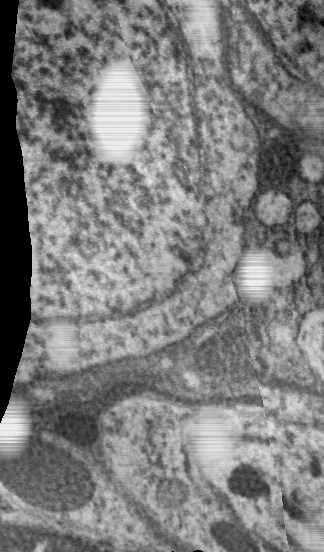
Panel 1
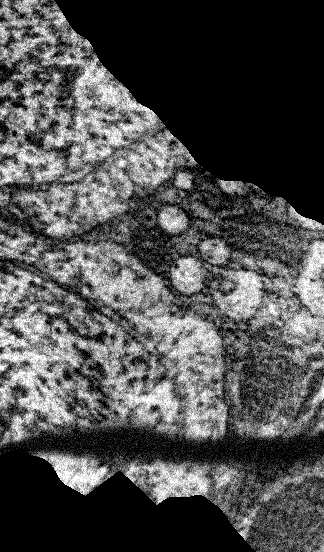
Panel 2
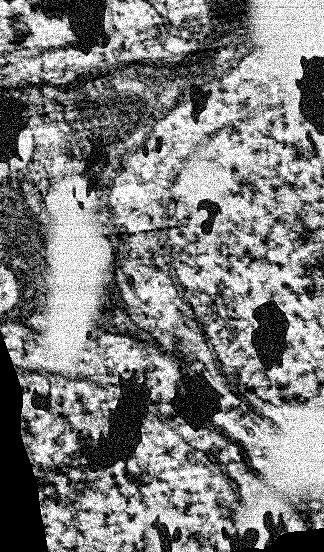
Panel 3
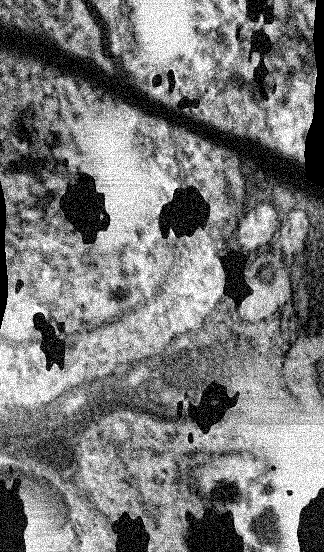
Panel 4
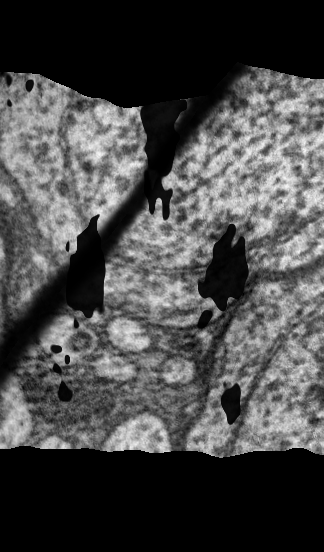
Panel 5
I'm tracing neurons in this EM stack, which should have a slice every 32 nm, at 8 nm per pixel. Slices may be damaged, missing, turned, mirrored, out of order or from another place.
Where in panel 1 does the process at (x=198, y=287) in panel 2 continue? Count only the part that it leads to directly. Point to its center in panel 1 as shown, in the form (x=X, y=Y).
(x=273, y=208)

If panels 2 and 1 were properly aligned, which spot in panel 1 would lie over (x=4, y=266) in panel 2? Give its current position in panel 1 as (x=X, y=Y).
(x=179, y=50)

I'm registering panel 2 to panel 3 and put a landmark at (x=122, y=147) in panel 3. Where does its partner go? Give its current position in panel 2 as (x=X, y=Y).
(x=238, y=369)

